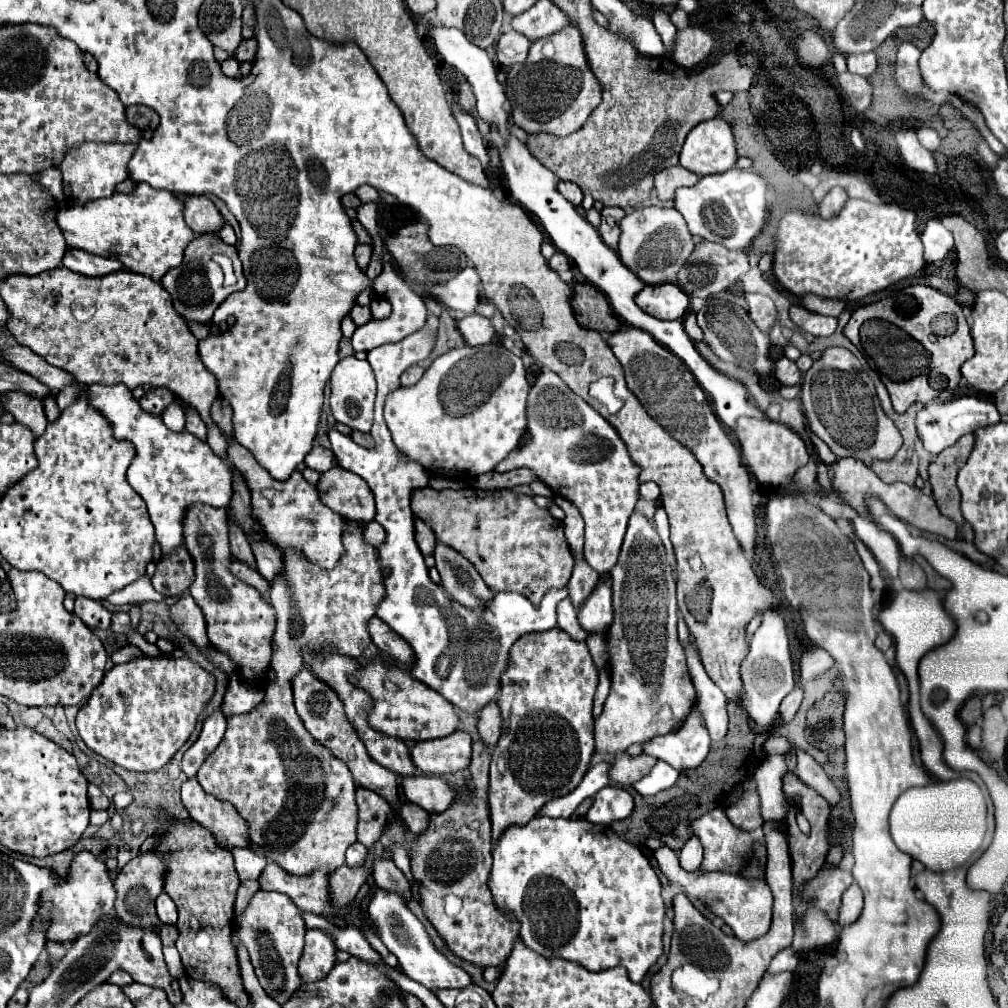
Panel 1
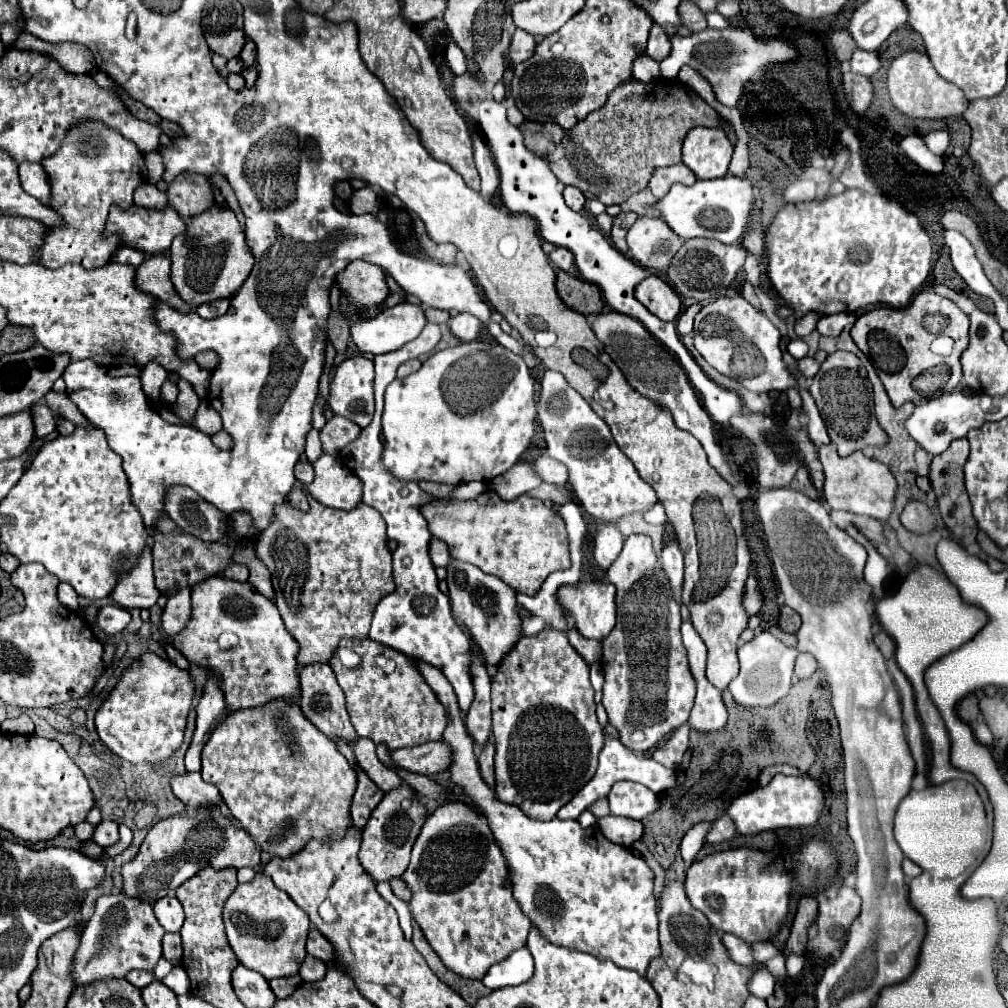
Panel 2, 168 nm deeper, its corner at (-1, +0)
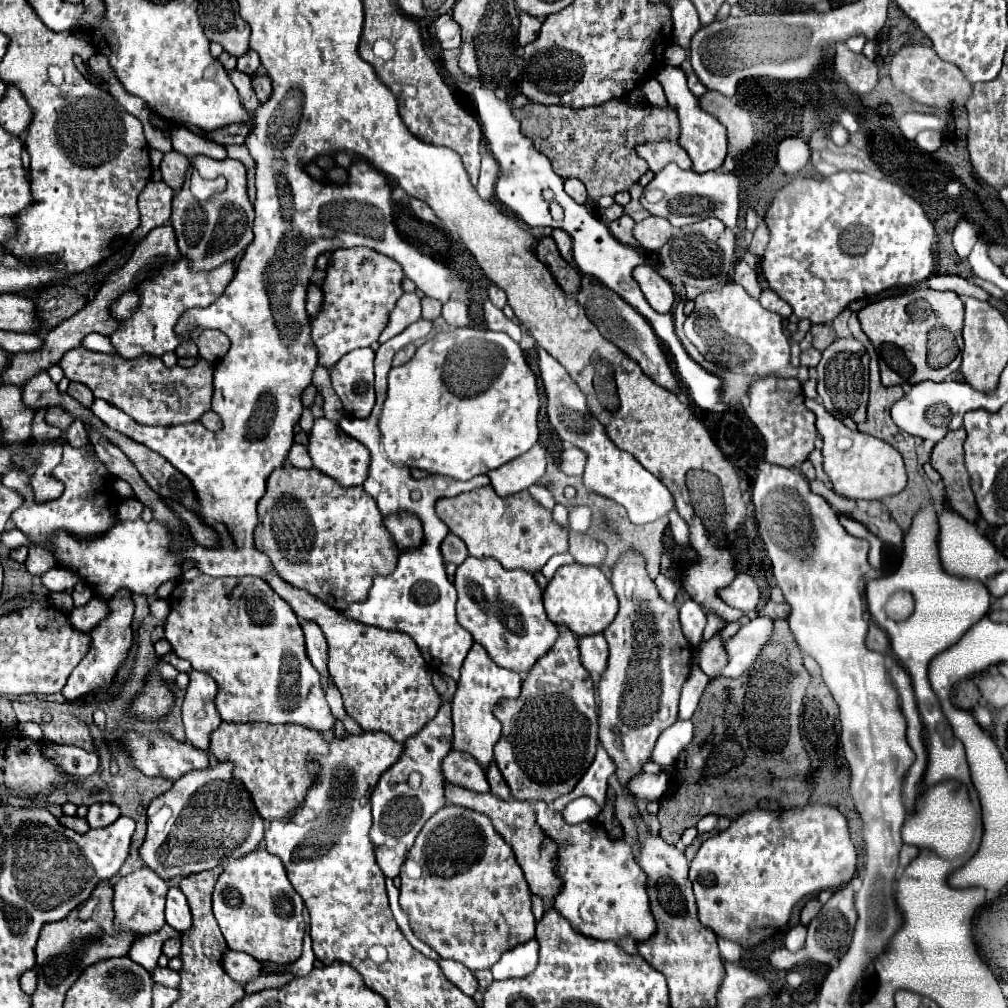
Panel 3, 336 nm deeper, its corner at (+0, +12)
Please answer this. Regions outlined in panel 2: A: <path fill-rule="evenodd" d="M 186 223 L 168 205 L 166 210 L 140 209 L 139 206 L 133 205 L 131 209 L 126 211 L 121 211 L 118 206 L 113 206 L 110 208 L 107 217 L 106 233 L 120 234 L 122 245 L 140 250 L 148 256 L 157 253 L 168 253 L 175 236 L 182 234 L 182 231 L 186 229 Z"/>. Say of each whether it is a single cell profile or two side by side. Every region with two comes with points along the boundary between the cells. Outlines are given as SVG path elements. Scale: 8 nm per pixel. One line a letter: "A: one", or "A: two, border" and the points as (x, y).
A: one

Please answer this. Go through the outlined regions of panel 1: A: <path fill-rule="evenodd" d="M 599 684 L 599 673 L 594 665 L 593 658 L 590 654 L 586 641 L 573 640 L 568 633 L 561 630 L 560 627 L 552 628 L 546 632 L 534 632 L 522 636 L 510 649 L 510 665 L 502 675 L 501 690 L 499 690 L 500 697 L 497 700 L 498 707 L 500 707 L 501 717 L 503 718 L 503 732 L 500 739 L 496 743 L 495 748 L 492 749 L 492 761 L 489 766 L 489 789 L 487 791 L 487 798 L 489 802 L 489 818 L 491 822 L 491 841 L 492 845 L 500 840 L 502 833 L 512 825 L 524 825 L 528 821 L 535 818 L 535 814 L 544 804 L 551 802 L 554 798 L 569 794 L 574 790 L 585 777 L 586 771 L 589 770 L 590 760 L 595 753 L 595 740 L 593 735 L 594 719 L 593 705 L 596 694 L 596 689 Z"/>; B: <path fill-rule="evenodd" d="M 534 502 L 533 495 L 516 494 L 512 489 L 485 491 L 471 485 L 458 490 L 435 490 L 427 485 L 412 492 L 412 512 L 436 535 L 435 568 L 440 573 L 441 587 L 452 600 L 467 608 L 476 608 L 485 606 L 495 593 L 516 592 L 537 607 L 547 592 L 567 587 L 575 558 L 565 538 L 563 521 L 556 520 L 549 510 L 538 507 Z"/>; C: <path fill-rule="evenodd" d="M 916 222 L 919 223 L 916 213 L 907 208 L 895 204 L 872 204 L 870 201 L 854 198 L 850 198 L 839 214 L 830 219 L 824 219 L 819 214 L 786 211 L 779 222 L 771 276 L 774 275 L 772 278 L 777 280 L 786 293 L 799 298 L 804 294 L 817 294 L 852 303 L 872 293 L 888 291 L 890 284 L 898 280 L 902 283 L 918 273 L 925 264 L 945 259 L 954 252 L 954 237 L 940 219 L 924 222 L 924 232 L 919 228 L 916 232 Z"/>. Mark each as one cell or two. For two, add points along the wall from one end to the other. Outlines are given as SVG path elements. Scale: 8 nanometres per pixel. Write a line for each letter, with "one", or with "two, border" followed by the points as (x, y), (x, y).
A: one
B: two, border (437, 542), (441, 541), (461, 553), (471, 563), (481, 579), (495, 592)
C: two, border (920, 230), (923, 257), (927, 262)

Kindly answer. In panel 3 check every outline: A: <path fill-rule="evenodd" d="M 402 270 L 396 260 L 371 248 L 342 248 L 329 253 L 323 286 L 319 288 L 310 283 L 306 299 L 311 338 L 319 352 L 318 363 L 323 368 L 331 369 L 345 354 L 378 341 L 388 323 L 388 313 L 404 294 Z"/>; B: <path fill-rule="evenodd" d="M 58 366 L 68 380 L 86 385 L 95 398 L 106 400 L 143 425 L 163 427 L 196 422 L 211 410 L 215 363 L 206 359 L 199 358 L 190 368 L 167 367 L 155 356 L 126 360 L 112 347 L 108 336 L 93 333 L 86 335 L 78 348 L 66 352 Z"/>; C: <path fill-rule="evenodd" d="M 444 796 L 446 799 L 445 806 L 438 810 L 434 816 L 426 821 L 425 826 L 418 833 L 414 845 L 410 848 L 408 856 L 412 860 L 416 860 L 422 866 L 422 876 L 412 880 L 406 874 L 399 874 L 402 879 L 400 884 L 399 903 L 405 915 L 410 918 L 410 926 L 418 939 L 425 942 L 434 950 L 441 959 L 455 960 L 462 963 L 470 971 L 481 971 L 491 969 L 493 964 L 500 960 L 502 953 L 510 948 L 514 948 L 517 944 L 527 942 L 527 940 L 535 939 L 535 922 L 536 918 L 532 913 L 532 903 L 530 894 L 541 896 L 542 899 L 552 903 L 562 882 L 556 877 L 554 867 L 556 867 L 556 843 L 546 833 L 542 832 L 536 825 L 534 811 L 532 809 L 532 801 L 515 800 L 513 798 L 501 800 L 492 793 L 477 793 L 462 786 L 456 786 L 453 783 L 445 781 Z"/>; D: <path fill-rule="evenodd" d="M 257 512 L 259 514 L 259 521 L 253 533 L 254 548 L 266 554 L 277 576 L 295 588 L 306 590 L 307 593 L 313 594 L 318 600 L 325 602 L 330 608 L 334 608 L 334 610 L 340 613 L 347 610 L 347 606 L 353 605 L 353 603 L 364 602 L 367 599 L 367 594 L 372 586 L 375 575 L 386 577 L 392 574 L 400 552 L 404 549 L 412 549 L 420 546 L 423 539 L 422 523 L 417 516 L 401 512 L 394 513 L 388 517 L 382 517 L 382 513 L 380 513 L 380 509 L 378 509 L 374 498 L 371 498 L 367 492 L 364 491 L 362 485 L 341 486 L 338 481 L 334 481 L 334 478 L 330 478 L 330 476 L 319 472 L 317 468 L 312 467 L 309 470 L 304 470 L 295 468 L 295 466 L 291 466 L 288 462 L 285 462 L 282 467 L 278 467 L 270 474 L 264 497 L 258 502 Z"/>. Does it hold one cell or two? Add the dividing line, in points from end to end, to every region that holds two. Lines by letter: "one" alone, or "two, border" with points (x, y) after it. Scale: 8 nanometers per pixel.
A: two, border (321, 288), (321, 306), (316, 315), (310, 319)
B: two, border (81, 344), (92, 351), (117, 355)
C: two, border (446, 803), (470, 807), (483, 813), (490, 820), (495, 830), (511, 848), (531, 892)
D: two, border (384, 517), (383, 523), (387, 531), (393, 542), (401, 550)

